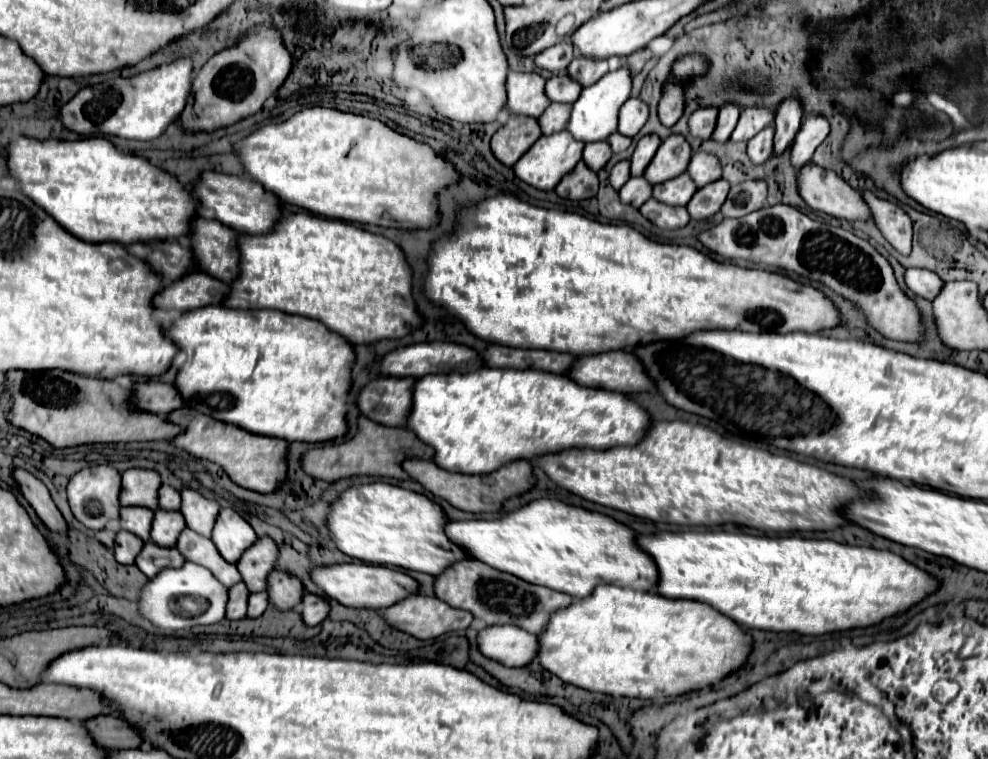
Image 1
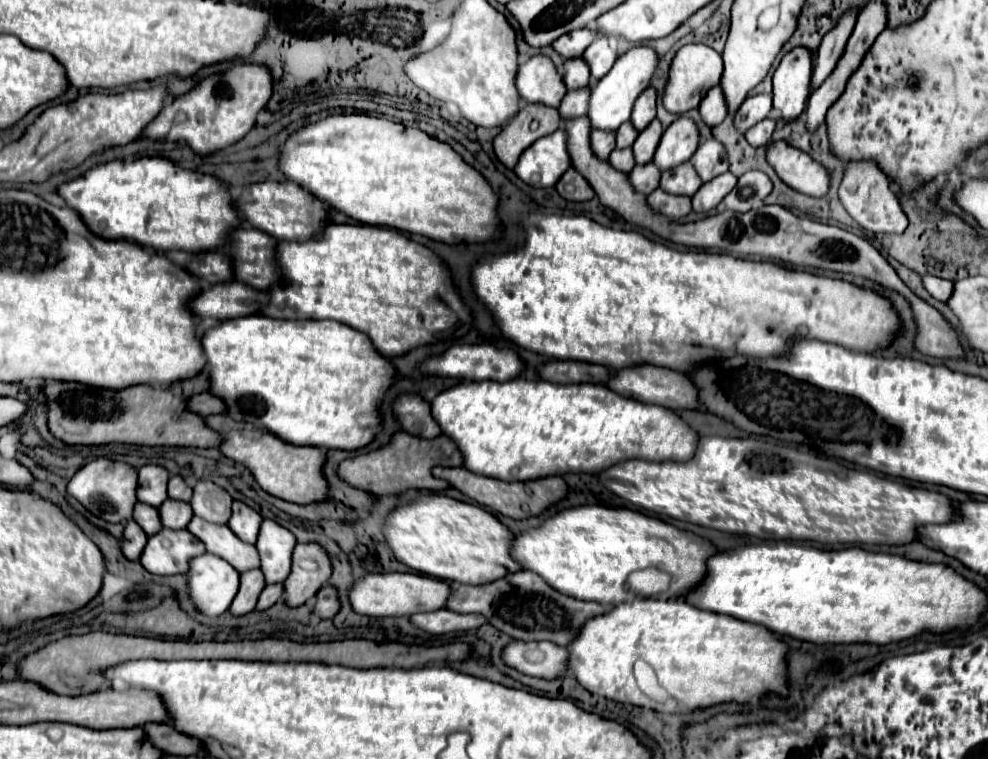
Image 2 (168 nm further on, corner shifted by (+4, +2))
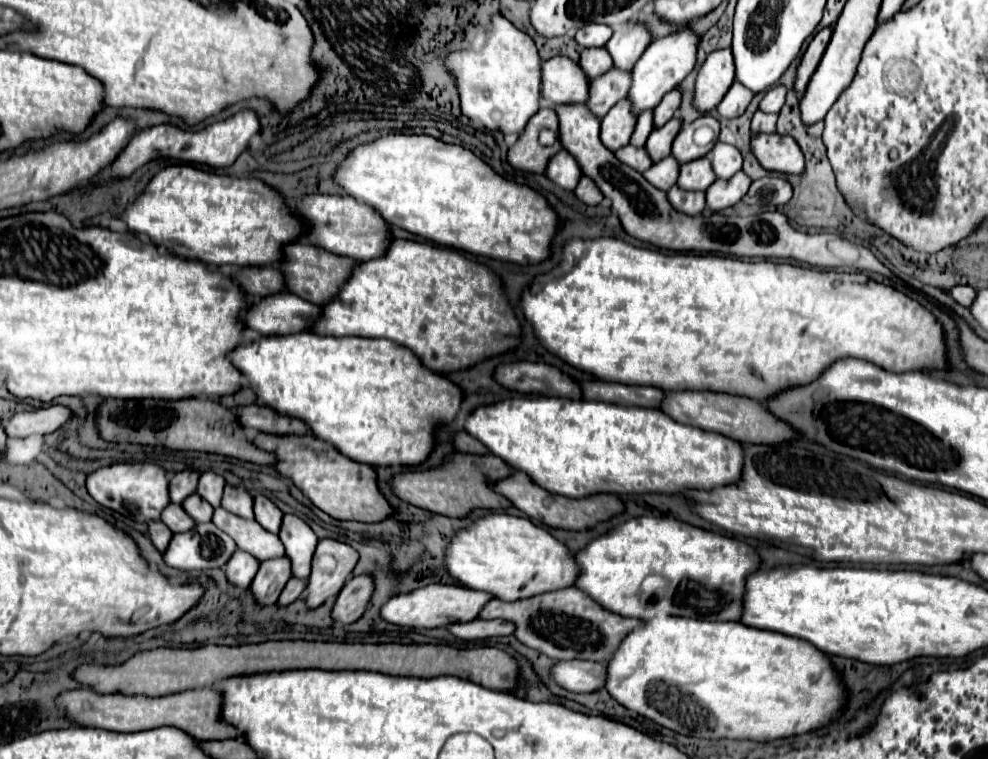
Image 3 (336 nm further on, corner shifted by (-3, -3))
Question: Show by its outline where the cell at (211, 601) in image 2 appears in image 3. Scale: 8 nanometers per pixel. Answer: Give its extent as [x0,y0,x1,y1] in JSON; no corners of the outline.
[225,550,259,590]

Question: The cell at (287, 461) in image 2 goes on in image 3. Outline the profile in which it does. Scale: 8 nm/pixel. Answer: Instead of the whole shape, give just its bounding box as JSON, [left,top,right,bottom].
[253,432,391,522]

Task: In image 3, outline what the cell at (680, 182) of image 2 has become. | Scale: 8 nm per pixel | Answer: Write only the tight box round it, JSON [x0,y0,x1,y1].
[677,158,715,192]

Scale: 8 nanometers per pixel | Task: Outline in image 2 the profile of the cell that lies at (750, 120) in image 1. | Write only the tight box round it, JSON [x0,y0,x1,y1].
[736,95,772,131]

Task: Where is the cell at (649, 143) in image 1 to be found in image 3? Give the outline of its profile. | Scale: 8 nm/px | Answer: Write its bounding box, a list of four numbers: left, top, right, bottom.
[645,118,681,162]

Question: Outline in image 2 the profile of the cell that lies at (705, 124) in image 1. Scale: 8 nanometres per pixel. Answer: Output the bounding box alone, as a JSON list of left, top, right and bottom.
[698,85,728,127]

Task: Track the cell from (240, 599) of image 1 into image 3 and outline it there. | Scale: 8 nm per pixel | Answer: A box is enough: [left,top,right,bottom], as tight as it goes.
[249,556,291,606]

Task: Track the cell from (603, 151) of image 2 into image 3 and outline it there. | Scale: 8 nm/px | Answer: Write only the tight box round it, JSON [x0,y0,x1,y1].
[601,100,635,152]

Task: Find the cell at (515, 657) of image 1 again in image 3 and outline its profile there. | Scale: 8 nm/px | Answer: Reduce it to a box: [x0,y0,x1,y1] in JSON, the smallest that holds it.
[551,660,605,692]

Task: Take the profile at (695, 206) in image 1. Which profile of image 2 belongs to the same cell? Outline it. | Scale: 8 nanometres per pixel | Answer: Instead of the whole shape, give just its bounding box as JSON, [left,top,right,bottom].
[692,173,738,213]

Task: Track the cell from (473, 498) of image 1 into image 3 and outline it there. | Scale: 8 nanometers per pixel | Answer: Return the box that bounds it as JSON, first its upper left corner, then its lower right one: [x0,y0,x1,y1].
[491,472,623,530]

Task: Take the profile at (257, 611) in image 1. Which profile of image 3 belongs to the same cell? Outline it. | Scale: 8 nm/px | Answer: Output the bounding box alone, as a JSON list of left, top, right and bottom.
[277,578,307,606]

